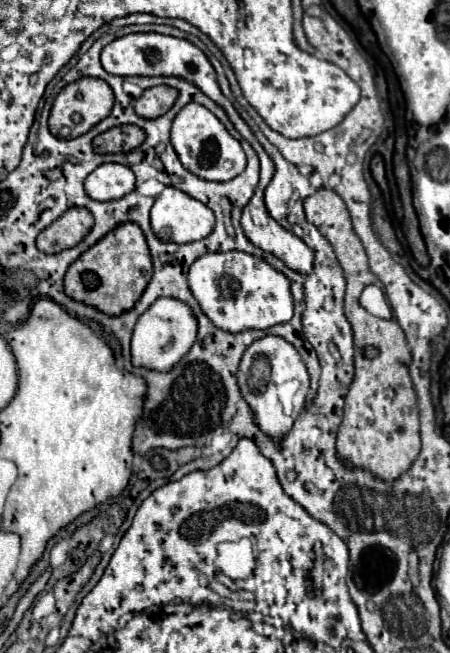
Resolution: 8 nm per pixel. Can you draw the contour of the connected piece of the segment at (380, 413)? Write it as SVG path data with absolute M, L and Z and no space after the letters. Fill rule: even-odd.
M406 373L406 381L398 381L398 387L392 383L384 385L384 393L376 391L378 403L386 403L390 409L364 409L364 397L354 397L348 393L346 395L346 407L344 407L344 419L338 431L336 439L336 455L338 459L348 467L348 469L364 469L370 471L374 477L382 481L396 481L408 467L416 461L420 453L420 435L418 435L418 409L414 401L414 389L410 375ZM404 383L404 387L400 385ZM358 403L358 405L356 405Z

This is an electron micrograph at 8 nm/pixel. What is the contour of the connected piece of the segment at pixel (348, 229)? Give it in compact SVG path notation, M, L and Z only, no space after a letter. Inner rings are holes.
M318 189L314 195L310 195L306 201L304 201L304 213L306 213L306 219L318 227L318 231L328 239L328 243L332 245L338 261L340 261L340 267L344 271L344 279L346 279L346 299L344 299L344 311L366 311L360 303L358 303L358 297L362 293L362 289L366 285L382 285L376 275L372 275L372 271L368 269L368 259L366 259L366 253L364 253L364 247L358 239L358 235L354 233L352 229L352 223L350 223L350 215L348 215L348 209L344 205L344 201L340 199L340 195L336 195L334 191L328 191L328 189Z

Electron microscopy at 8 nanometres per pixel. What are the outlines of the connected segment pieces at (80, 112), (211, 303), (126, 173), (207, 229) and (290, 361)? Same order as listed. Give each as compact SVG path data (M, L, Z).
M80 77L78 81L66 85L58 93L58 97L54 99L54 105L52 105L52 111L50 111L50 119L48 119L50 133L58 135L58 131L62 127L70 127L70 131L72 131L70 137L80 137L86 131L90 131L96 123L106 119L110 115L108 109L112 105L114 105L114 93L112 93L112 89L110 89L110 85L106 81L96 79L96 77Z
M228 251L202 255L192 263L188 283L204 315L222 331L240 333L248 329L268 329L292 319L294 301L288 279L266 261L248 253Z
M104 163L86 177L84 189L88 197L96 201L112 201L128 195L134 189L134 183L136 177L130 167L118 163Z
M164 187L160 197L156 199L152 211L150 211L150 225L158 239L170 241L170 243L192 243L208 237L214 229L214 213L200 201L192 199L190 195L182 193L176 187Z
M270 335L258 339L246 349L236 377L240 393L252 411L256 427L260 427L260 431L264 431L264 435L268 435L270 439L282 441L304 409L306 393L310 387L310 377L298 351L282 337Z

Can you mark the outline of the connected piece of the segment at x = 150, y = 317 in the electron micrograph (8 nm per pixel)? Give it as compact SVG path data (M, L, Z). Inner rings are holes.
M156 299L146 313L140 315L132 333L132 365L152 371L170 371L196 341L198 323L190 307L178 299Z

